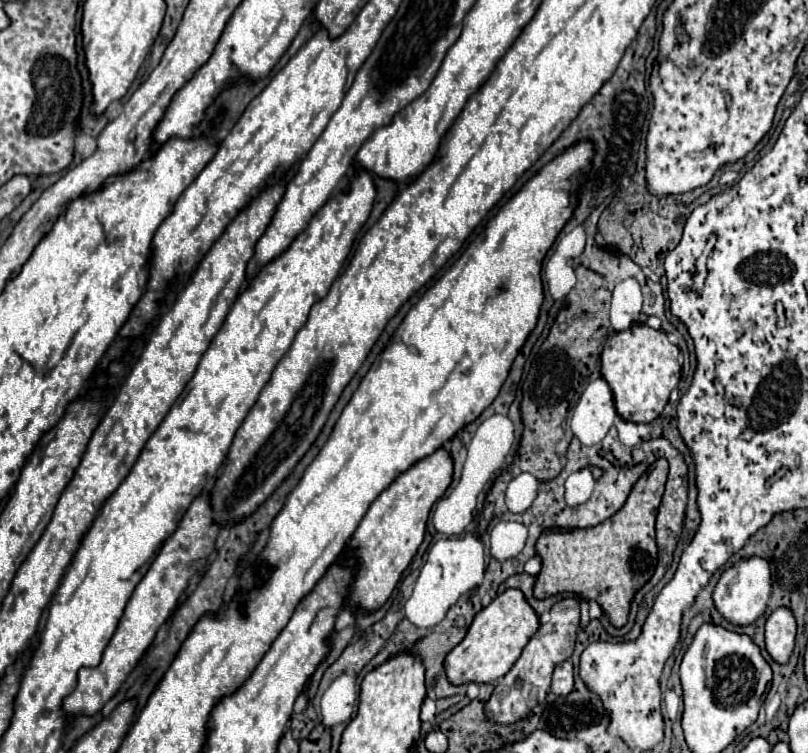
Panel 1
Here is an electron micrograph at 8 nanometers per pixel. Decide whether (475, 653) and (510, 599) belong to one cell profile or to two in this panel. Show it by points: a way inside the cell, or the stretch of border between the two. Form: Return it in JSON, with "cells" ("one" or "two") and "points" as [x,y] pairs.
{"cells":"one","points":[[495,640]]}

